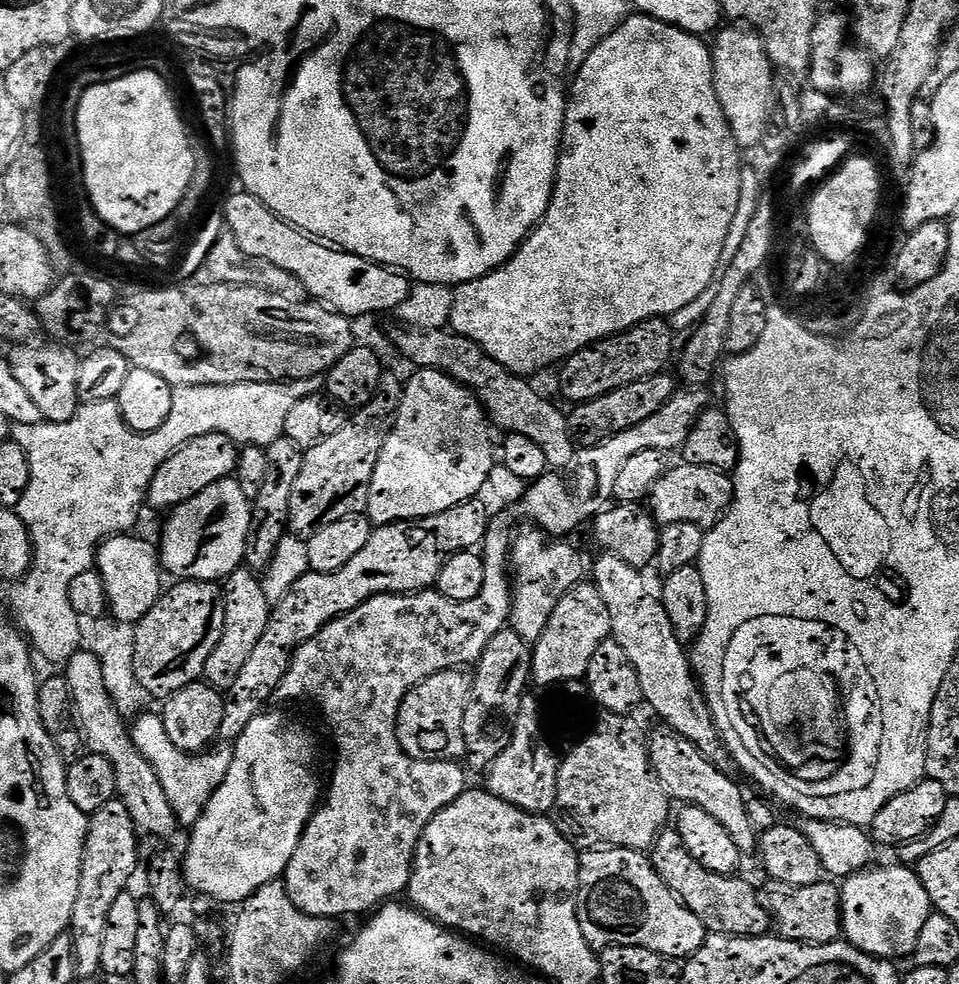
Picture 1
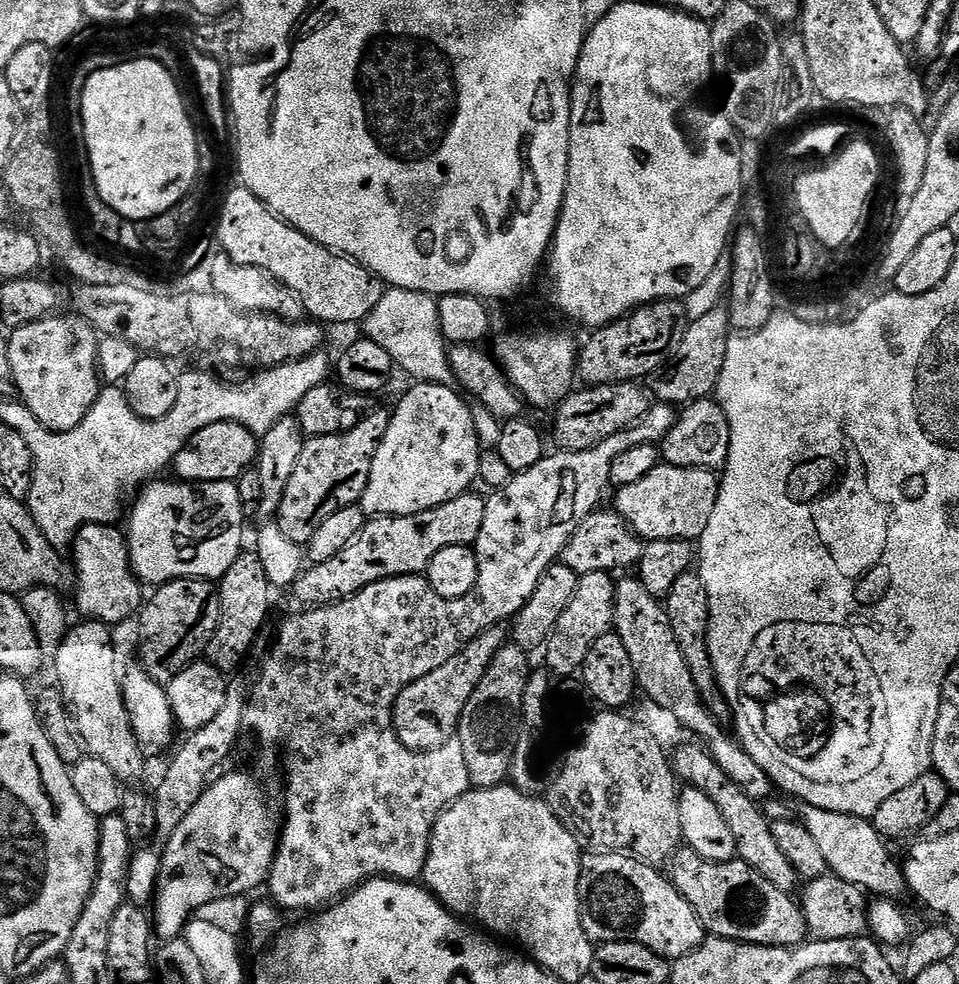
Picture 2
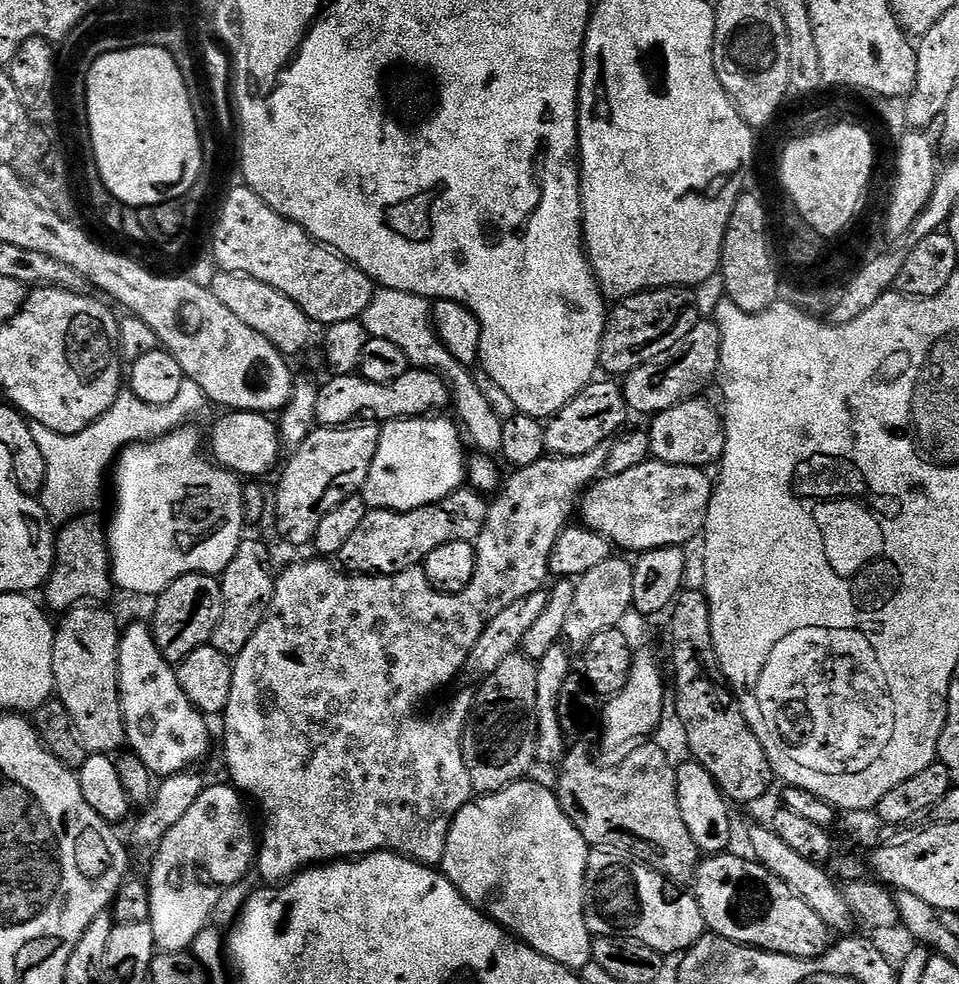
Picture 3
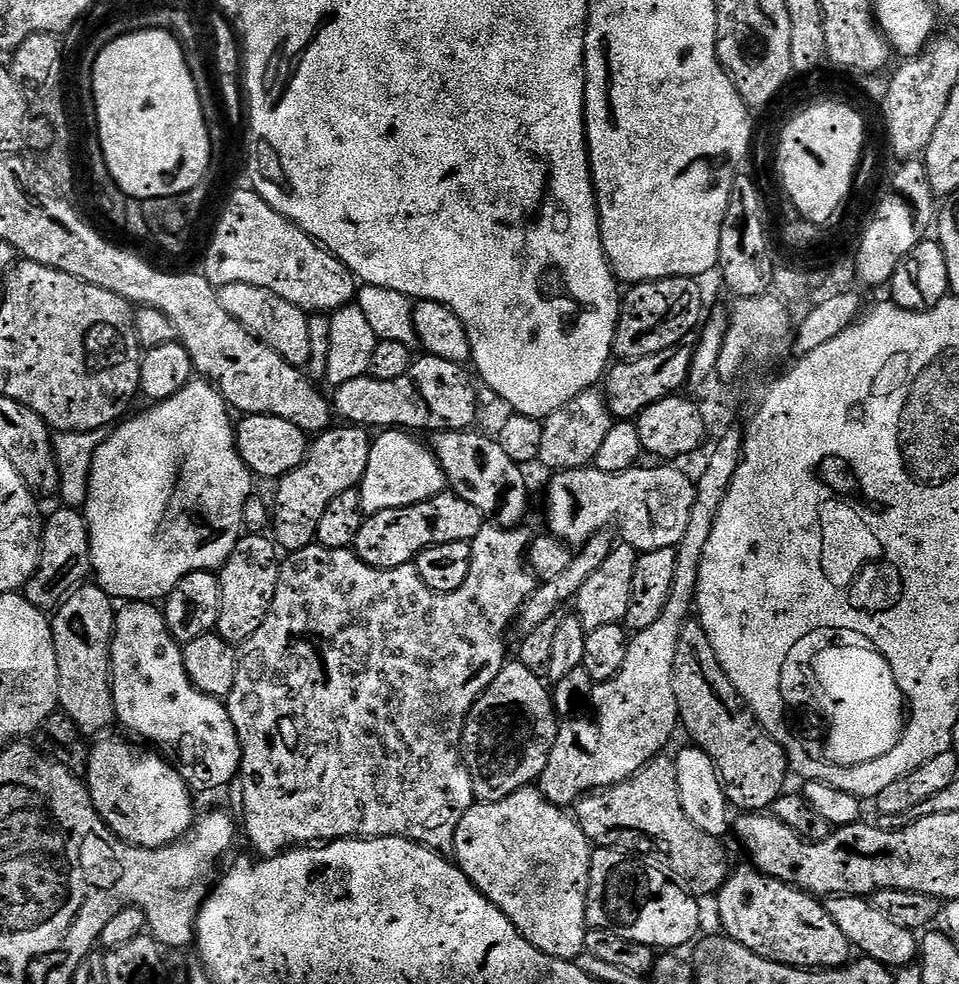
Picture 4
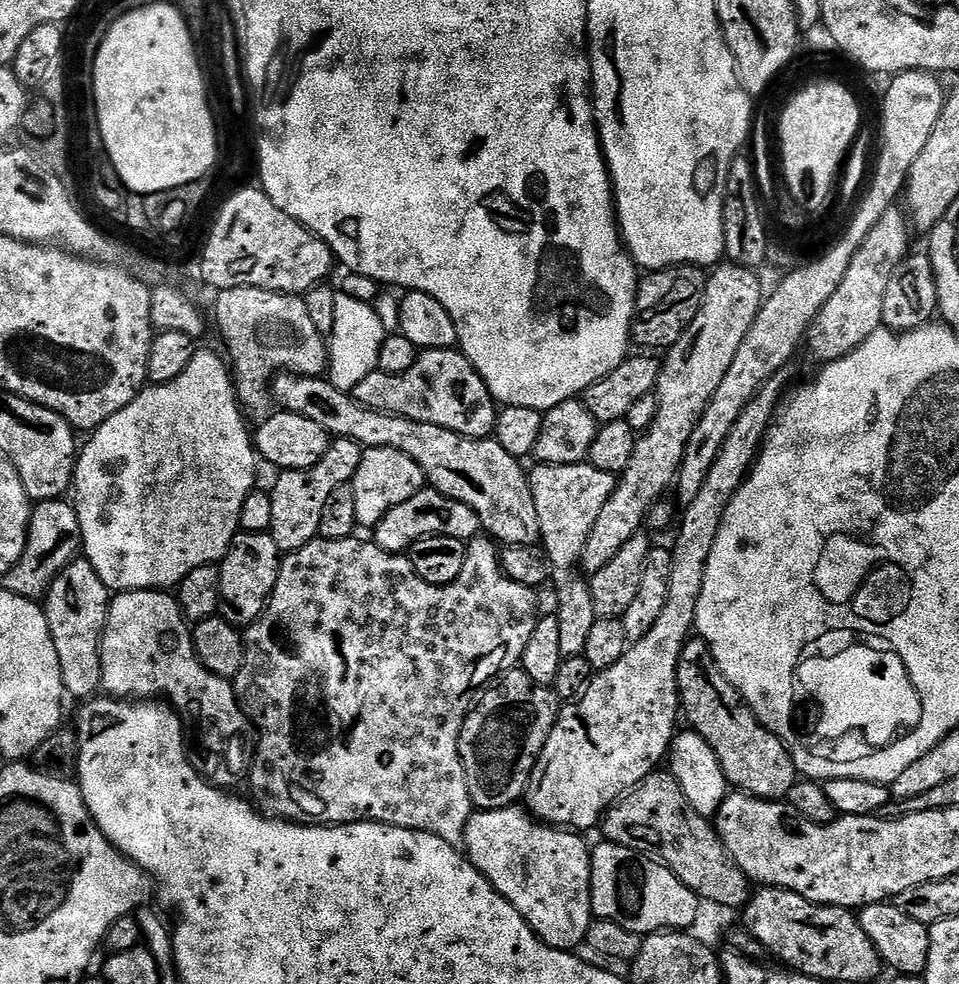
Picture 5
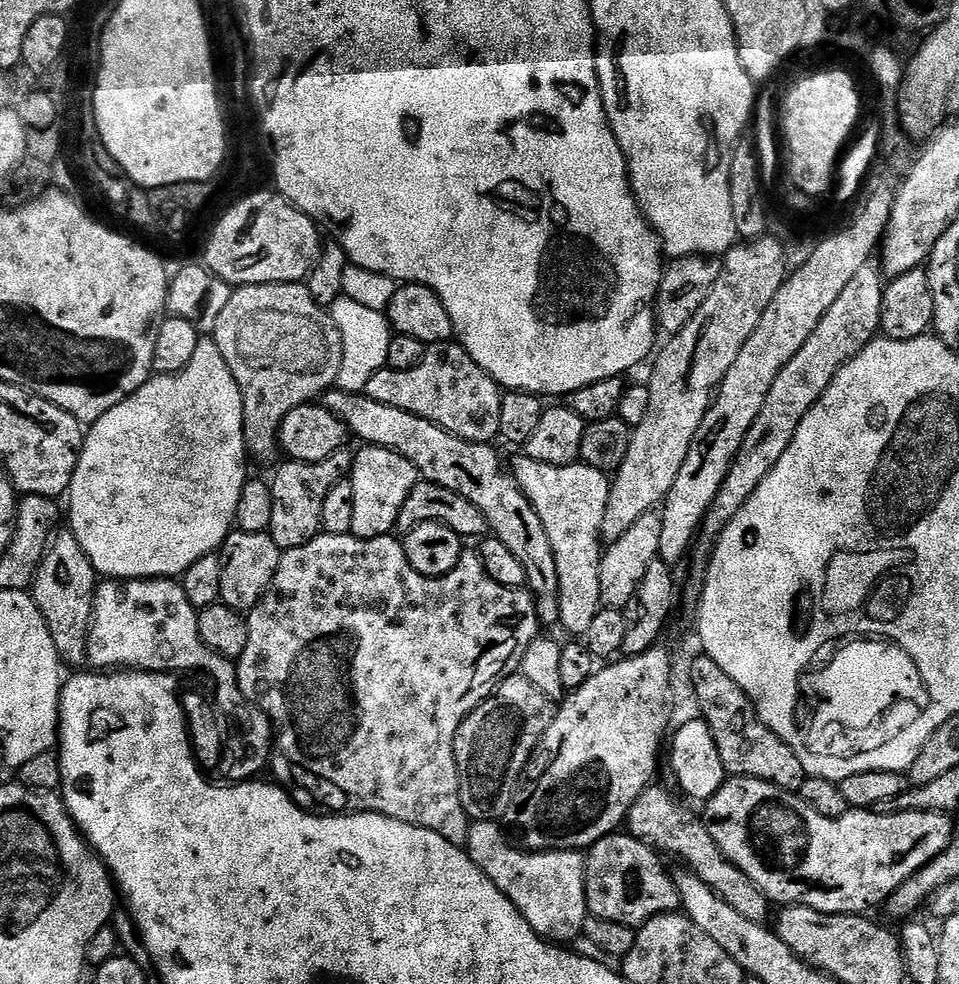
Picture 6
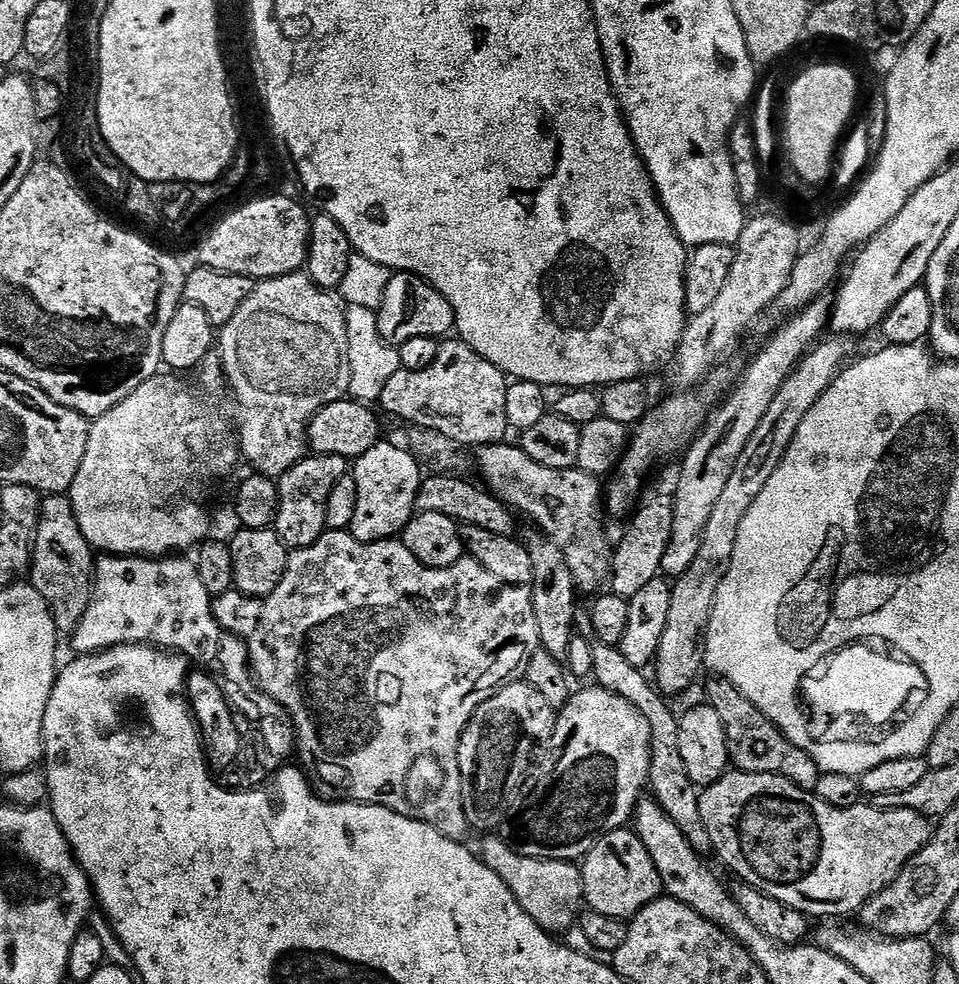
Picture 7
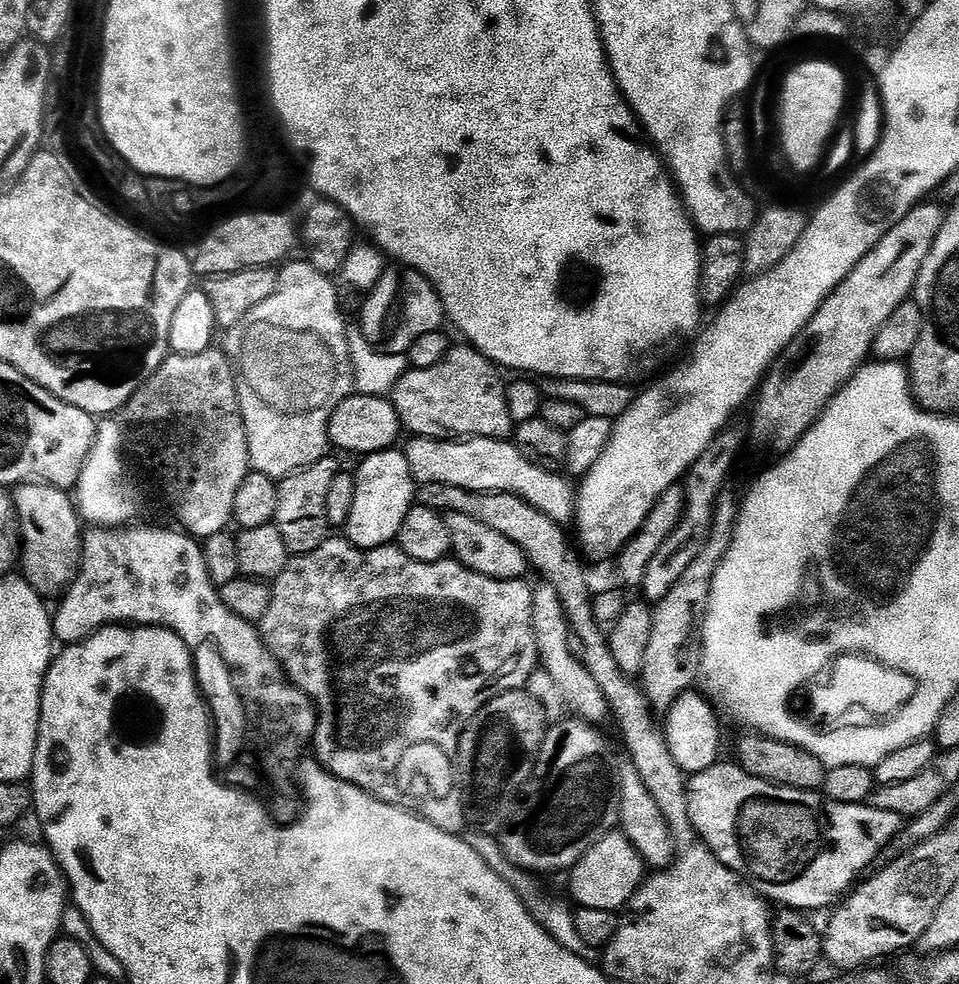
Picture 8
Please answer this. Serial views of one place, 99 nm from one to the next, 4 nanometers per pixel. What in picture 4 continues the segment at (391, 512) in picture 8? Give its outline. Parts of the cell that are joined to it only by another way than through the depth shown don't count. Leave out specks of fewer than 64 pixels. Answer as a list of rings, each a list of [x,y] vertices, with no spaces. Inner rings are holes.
[[[384,430],[372,440],[370,462],[366,462],[366,474],[360,480],[360,493],[365,513],[382,510],[398,510],[426,502],[445,491],[446,481],[442,466],[436,460],[431,447],[424,444],[411,431]]]

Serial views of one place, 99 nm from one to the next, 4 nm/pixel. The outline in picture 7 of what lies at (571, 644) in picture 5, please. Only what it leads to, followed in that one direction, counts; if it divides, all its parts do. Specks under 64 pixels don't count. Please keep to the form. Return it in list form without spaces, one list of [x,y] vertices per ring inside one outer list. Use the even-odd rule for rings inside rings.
[[[501,442],[490,444],[479,449],[480,457],[476,464],[480,467],[480,472],[484,475],[483,483],[487,491],[491,492],[496,499],[507,504],[515,510],[521,517],[529,516],[537,524],[539,531],[562,550],[566,558],[566,566],[570,566],[572,571],[572,581],[576,584],[581,593],[595,593],[600,583],[605,583],[610,572],[610,544],[604,537],[604,524],[600,521],[600,508],[602,512],[602,488],[601,481],[597,477],[581,472],[579,468],[570,470],[550,470],[550,466],[538,466],[538,462],[533,462],[515,443]]]

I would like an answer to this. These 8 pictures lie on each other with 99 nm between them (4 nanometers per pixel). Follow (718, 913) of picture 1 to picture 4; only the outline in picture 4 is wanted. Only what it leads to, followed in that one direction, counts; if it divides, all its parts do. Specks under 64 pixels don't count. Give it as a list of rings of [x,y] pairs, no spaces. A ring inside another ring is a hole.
[[[751,866],[729,875],[714,903],[720,911],[723,935],[754,950],[767,960],[791,968],[843,968],[853,959],[852,943],[842,934],[838,922],[830,918],[827,907],[803,888],[793,888],[773,876],[762,874]]]

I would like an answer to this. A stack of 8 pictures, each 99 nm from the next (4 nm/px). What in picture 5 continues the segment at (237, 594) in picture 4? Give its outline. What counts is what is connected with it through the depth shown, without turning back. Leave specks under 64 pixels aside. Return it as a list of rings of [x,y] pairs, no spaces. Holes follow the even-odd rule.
[[[241,531],[232,540],[220,569],[220,611],[219,615],[235,628],[244,630],[253,624],[264,612],[274,586],[278,582],[282,553],[278,542],[268,532]]]

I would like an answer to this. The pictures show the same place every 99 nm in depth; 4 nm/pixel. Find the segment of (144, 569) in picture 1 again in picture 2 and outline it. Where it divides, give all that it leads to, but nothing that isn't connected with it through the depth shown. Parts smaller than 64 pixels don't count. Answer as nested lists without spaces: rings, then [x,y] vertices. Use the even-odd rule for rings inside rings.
[[[88,524],[76,535],[70,549],[70,560],[76,572],[74,599],[77,610],[84,615],[81,617],[98,620],[109,626],[133,619],[142,607],[142,585],[132,571],[128,537],[118,529],[111,524]]]

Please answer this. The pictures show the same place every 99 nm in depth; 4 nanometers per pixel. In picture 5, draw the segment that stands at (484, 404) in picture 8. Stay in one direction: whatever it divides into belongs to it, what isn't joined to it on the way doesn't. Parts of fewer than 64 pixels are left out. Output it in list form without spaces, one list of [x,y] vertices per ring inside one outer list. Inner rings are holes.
[[[456,348],[421,351],[406,374],[386,374],[378,370],[358,382],[351,394],[370,410],[442,426],[459,436],[487,440],[496,431],[498,405],[478,370]]]

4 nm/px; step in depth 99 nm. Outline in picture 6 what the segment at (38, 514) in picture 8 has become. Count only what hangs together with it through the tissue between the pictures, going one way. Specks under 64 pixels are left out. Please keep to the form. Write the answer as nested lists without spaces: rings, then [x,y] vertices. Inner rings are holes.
[[[68,530],[57,531],[36,571],[30,595],[42,618],[46,618],[61,661],[72,670],[79,669],[88,658],[88,628],[92,625],[92,599],[96,597],[97,583],[98,574],[75,536]]]

